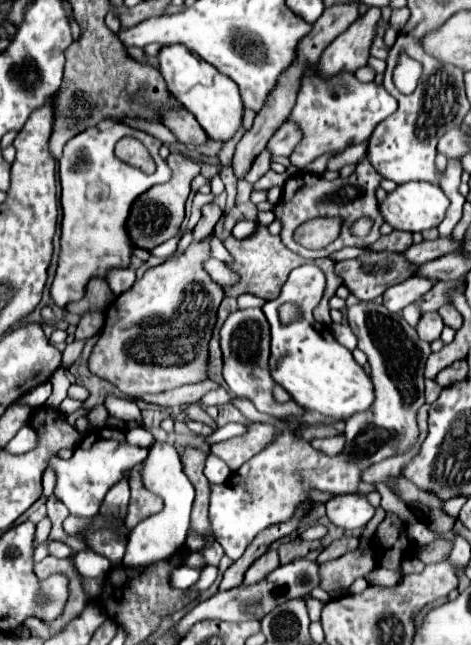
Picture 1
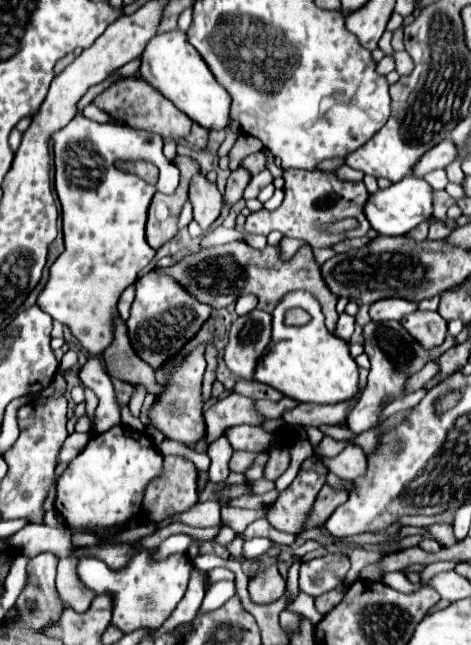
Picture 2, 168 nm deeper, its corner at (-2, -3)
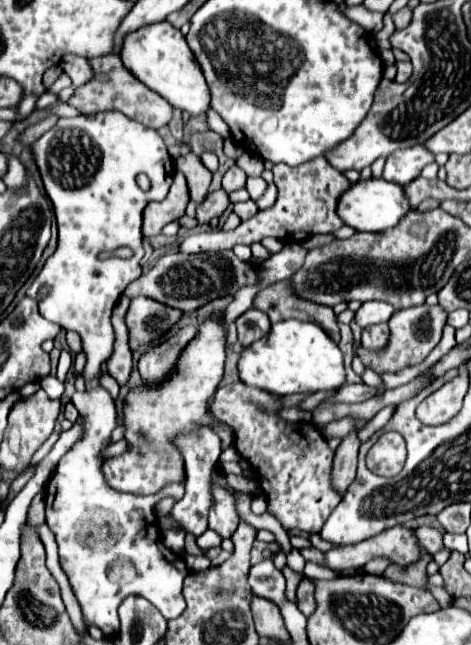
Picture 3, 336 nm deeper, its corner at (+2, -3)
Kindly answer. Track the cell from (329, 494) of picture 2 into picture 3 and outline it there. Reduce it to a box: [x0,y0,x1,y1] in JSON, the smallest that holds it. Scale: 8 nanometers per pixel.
[332,433,360,495]

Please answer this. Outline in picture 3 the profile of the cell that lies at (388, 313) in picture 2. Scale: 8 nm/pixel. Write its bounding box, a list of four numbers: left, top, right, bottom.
[354,301,396,327]

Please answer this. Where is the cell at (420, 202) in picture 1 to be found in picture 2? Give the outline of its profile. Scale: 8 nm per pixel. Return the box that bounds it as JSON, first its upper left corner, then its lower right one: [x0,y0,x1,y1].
[364,175,432,235]

